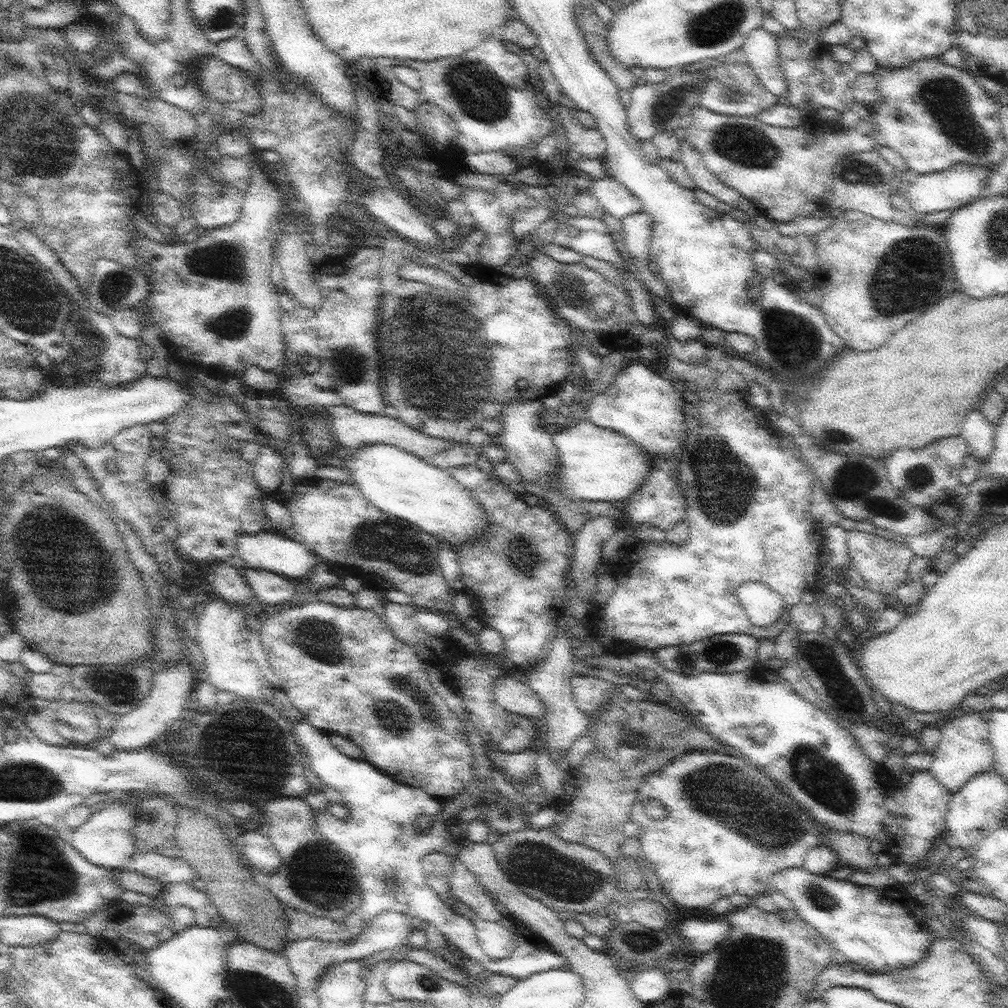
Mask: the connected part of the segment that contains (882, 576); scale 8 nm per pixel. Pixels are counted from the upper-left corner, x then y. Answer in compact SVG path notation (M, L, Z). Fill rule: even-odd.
M852 528L847 530L847 545L849 556L854 562L854 568L861 574L867 586L874 592L879 592L892 601L896 594L908 578L908 567L914 558L915 552L900 541L879 536L877 533L862 532Z

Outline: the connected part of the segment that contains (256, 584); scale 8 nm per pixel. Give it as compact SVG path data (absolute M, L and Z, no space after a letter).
M245 566L242 572L255 594L256 601L259 601L262 606L268 604L274 610L292 602L296 594L294 579L266 569L253 569L248 566Z

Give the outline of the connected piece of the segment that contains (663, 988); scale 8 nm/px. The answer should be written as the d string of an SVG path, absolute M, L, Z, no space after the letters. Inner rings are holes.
M662 968L638 973L634 977L630 977L630 982L634 995L638 996L638 999L646 1006L650 1006L658 1000L664 1000L674 992L670 987L673 983L668 980L668 975Z

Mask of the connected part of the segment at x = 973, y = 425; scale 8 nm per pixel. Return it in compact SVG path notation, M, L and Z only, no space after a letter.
M980 408L974 409L965 418L960 435L968 446L969 453L978 460L989 460L995 446L996 427L982 414Z

